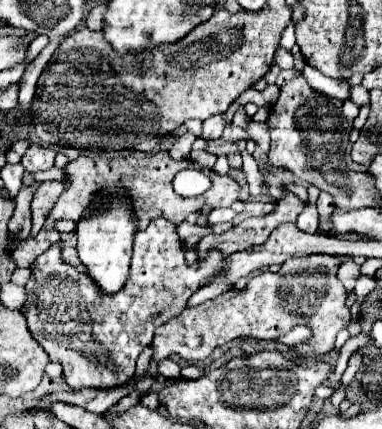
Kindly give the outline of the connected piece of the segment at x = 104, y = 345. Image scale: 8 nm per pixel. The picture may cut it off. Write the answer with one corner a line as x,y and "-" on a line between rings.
156,218
146,230
138,230
134,238
134,254
130,276
126,284
116,294
102,294
98,284
86,274
78,272
74,266
66,264
60,254
60,244
52,244
36,262
30,266
32,276
26,284
26,304
22,314
26,316
28,330
34,340
44,348
52,362
58,362
64,370
64,380
72,390
80,388
110,388
128,382
134,376
136,358
145,346
152,343
158,326
166,324
170,318
186,308
186,300
212,276
218,276
224,266
224,254
210,250
206,258
186,264
186,252
176,234
176,226
164,218

